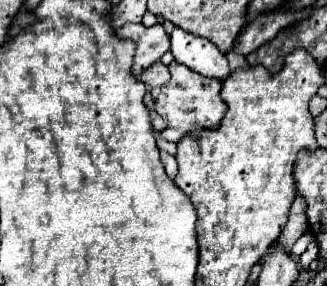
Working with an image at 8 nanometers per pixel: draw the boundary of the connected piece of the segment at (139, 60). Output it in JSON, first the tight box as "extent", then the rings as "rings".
{"extent":[116,23,170,77],"rings":[[[126,23],[116,31],[116,37],[132,39],[136,43],[136,53],[134,53],[134,63],[132,63],[134,77],[140,77],[144,69],[160,61],[160,57],[170,49],[170,37],[160,23],[152,27],[146,27],[142,23],[138,25]]]}

